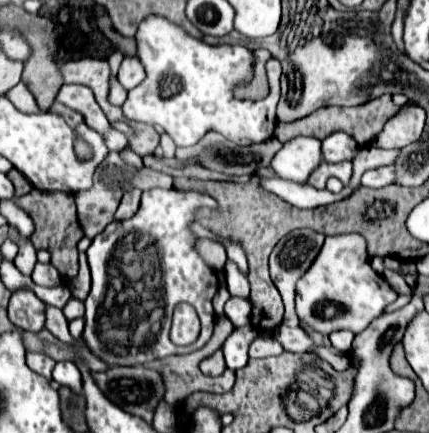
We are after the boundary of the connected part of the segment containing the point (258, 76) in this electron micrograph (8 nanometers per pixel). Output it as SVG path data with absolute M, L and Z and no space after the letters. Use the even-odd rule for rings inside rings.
M257 49L253 51L253 79L245 85L235 87L235 97L241 99L263 99L263 95L267 97L269 93L269 85L267 85L267 75L265 75L265 61L271 57L269 51L265 49Z

